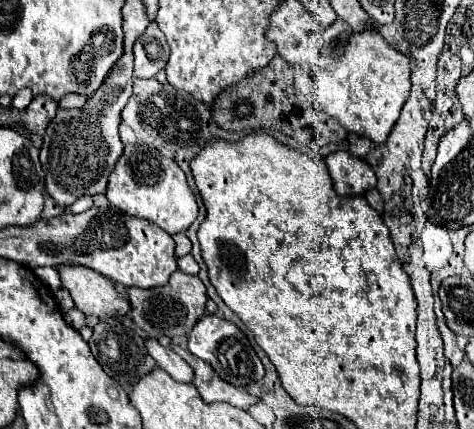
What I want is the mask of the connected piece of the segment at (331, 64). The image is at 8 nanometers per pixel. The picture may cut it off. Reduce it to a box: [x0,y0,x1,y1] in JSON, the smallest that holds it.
[301,19,409,144]

